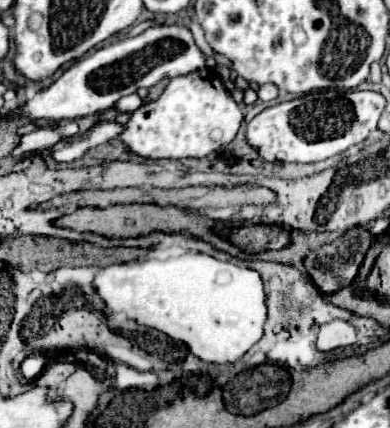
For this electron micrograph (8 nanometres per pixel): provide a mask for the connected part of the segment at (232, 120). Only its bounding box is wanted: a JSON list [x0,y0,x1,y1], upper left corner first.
[118,67,242,159]

